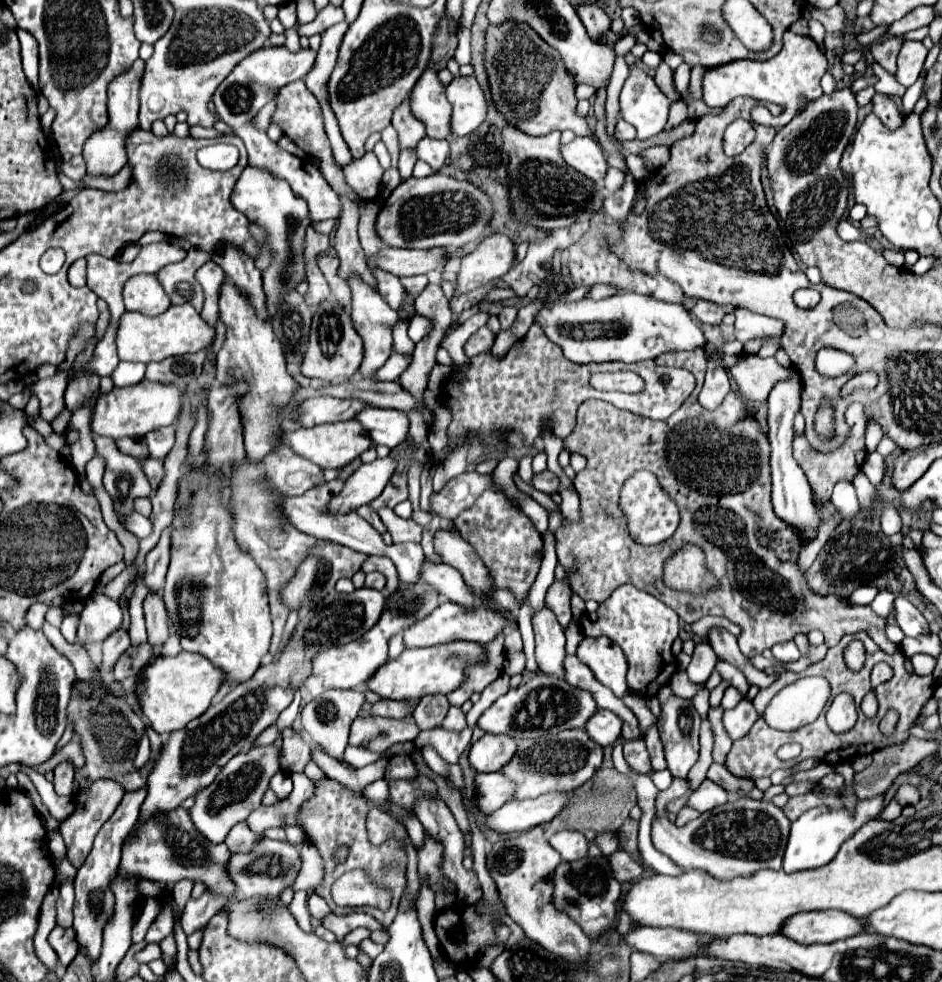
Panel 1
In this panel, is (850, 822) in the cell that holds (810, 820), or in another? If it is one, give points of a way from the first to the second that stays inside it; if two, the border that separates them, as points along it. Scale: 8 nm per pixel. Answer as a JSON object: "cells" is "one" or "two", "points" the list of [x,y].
{"cells":"one","points":[[810,821]]}

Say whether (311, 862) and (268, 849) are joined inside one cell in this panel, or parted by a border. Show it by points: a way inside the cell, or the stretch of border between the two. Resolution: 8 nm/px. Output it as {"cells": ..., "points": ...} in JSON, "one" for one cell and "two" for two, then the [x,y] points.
{"cells":"two","points":[[291,887],[292,884],[295,882],[297,873],[299,872],[301,866],[299,849]]}

